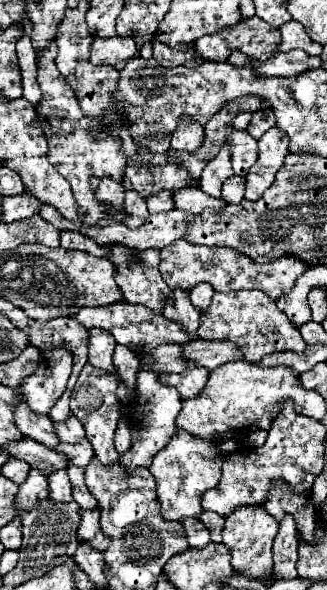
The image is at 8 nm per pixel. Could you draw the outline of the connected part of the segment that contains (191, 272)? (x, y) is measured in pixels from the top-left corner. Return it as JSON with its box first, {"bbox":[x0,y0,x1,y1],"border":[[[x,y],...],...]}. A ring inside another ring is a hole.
{"bbox":[160,240,306,300],"border":[[[176,240],[172,246],[162,250],[160,272],[164,282],[176,290],[192,290],[200,282],[208,282],[216,292],[230,292],[230,290],[262,290],[272,300],[282,298],[286,292],[292,290],[296,278],[306,270],[304,262],[298,258],[280,258],[278,262],[270,262],[270,270],[254,264],[250,258],[244,258],[236,250],[230,248],[206,248],[198,244],[190,244],[188,240]]]}

